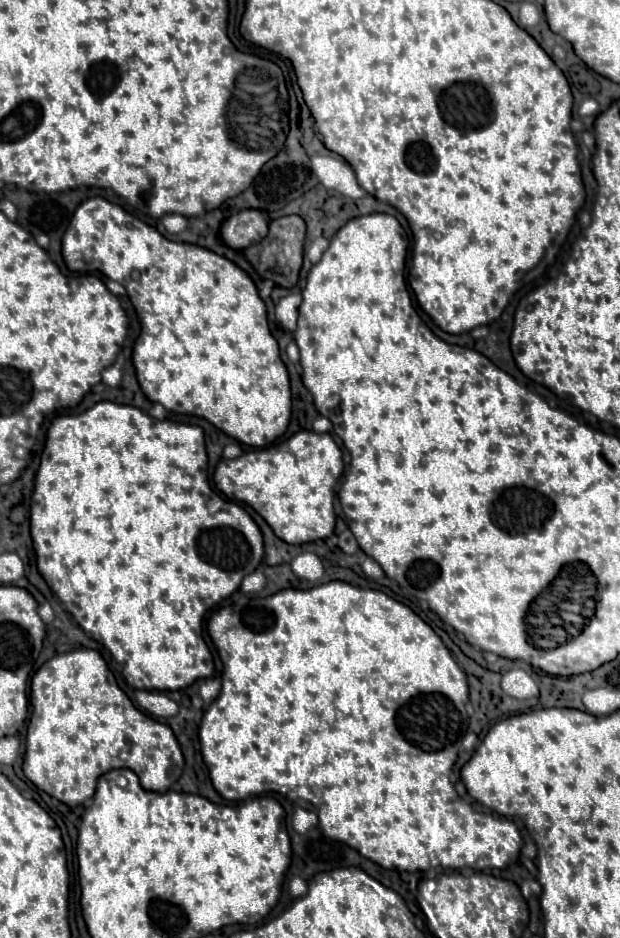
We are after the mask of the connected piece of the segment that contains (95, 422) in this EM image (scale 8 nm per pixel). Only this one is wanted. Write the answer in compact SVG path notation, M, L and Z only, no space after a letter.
M110 401L96 403L92 409L76 417L56 417L46 433L46 445L40 457L36 485L30 501L30 535L36 551L38 571L66 605L66 611L74 617L74 621L98 643L102 643L110 651L110 655L122 665L122 675L134 689L176 691L192 685L198 679L212 677L214 661L208 645L202 639L202 619L208 609L230 597L248 573L256 571L264 555L262 533L252 521L252 517L238 503L232 503L218 493L212 493L206 477L206 461L208 457L204 447L204 433L200 427L180 425L172 421L154 421L136 407L116 405Z

